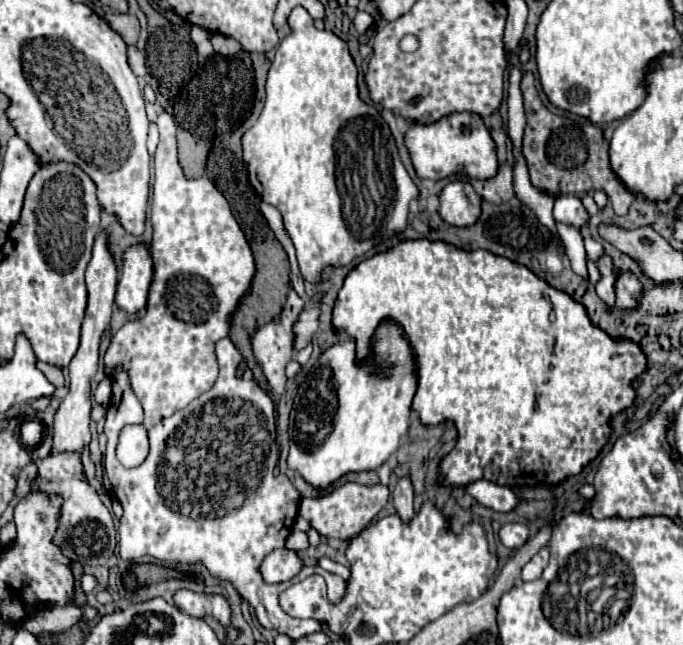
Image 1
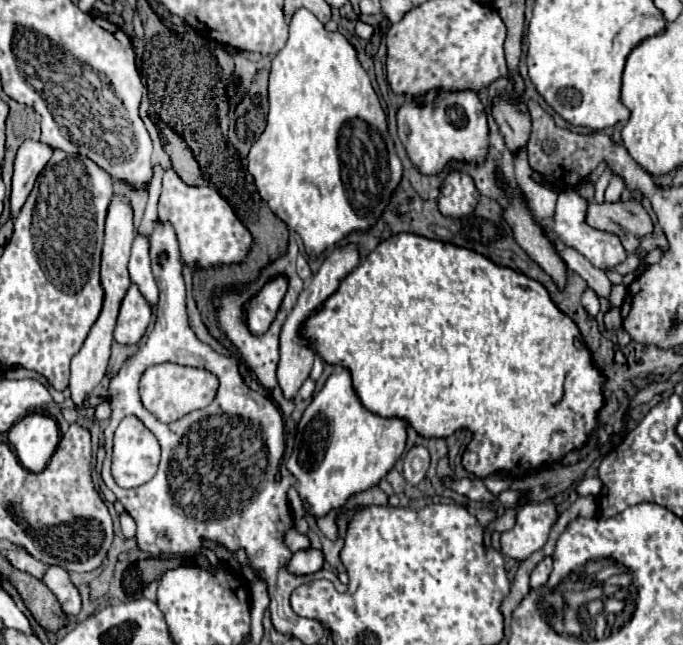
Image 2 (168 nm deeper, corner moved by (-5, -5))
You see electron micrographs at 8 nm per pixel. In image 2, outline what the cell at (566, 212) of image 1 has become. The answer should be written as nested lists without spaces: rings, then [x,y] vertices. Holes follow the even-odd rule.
[[[562,191],[558,195],[558,203],[556,203],[556,213],[554,213],[554,227],[552,231],[556,233],[556,237],[566,245],[576,249],[580,255],[584,255],[594,267],[598,269],[612,269],[618,267],[624,259],[626,259],[626,251],[618,239],[618,235],[608,233],[608,231],[600,231],[590,227],[588,223],[584,223],[584,209],[578,209],[578,197],[568,197],[568,191]]]

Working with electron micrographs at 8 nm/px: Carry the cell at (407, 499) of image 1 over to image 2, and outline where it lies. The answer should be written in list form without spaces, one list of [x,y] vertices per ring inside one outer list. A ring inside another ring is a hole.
[[[412,447],[404,457],[404,477],[410,485],[416,485],[424,479],[430,465],[430,455],[426,447]]]

